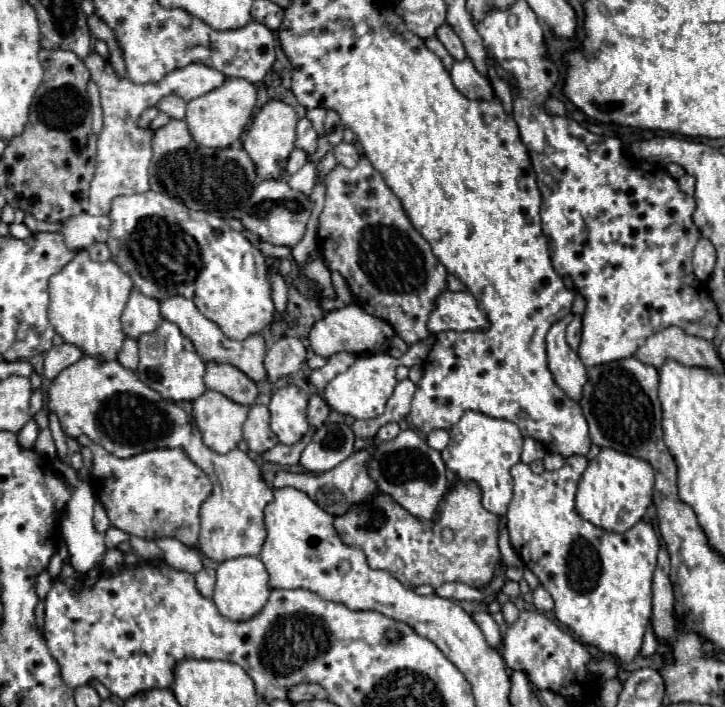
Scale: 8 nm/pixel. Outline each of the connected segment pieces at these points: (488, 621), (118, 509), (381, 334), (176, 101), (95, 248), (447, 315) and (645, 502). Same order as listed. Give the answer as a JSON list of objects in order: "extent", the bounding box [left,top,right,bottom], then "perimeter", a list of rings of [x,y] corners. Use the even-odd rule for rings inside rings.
[{"extent":[470,610,502,648],"perimeter":[[[484,610],[472,612],[470,618],[472,618],[474,622],[478,622],[478,626],[480,626],[482,634],[484,634],[488,646],[490,646],[490,648],[496,648],[496,646],[500,644],[502,636],[500,636],[500,628],[498,628],[498,624],[494,622],[494,618],[492,618],[488,612],[484,612]]]},{"extent":[76,436,212,548],"perimeter":[[[86,436],[76,438],[76,442],[80,446],[88,446],[94,454],[94,480],[98,486],[98,498],[104,504],[110,524],[116,526],[122,532],[140,536],[140,538],[148,538],[148,540],[156,540],[162,536],[172,536],[176,540],[180,540],[184,546],[188,548],[196,548],[198,546],[198,534],[200,534],[200,506],[202,502],[212,494],[212,482],[208,480],[206,472],[202,468],[198,468],[180,448],[174,450],[150,450],[150,452],[142,452],[130,458],[116,458],[112,454],[108,454],[104,448],[100,448],[98,444],[90,442]]]},{"extent":[310,304,394,358],"perimeter":[[[348,304],[344,308],[328,312],[320,322],[316,322],[312,326],[310,344],[312,344],[312,350],[316,354],[326,356],[326,358],[332,356],[332,354],[338,354],[338,352],[354,352],[354,354],[370,352],[370,354],[376,354],[376,352],[384,352],[388,348],[392,336],[394,336],[394,330],[388,322],[366,314],[358,304]]]},{"extent":[158,96,186,120],"perimeter":[[[166,96],[164,100],[158,102],[158,110],[160,112],[166,112],[170,118],[182,120],[184,118],[184,112],[186,112],[186,102],[180,100],[178,96]]]},{"extent":[88,244,110,260],"perimeter":[[[92,244],[88,248],[88,252],[90,252],[92,260],[110,260],[110,250],[106,244]]]},{"extent":[428,292,490,334],"perimeter":[[[442,292],[428,322],[428,330],[434,334],[444,330],[466,332],[486,328],[490,328],[490,320],[478,308],[478,302],[470,292]]]},{"extent":[576,448,654,532],"perimeter":[[[602,448],[600,454],[588,462],[588,468],[578,482],[576,510],[584,520],[608,532],[626,532],[646,514],[646,508],[652,504],[652,490],[654,470],[646,460]]]}]

